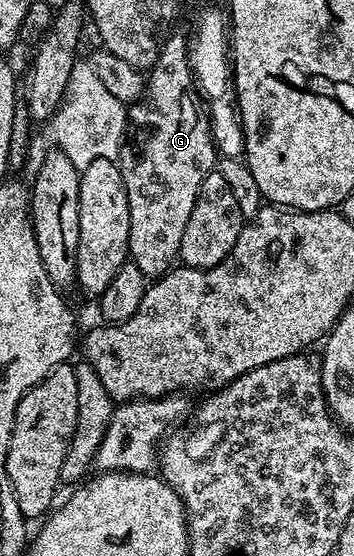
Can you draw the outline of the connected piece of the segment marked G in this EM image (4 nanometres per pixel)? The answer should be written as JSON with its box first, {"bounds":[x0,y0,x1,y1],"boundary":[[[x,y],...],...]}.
{"bounds":[120,36,219,278],"boundary":[[[172,36],[160,45],[157,60],[148,69],[149,105],[136,109],[138,122],[149,127],[141,153],[120,165],[129,207],[128,259],[139,266],[147,278],[160,278],[174,267],[183,230],[187,230],[187,218],[191,218],[191,210],[195,210],[199,186],[219,160],[210,121],[201,120],[193,101],[195,81],[189,68],[186,37]]]}

